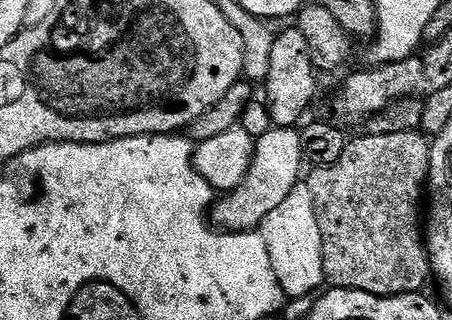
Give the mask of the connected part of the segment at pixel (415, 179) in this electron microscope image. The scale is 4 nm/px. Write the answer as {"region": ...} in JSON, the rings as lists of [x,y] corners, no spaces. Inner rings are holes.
{"region":[[[419,131],[409,133],[381,133],[380,135],[360,134],[360,139],[352,138],[348,142],[345,153],[333,165],[314,168],[306,176],[305,182],[309,193],[313,193],[313,205],[317,213],[317,221],[321,229],[321,249],[323,250],[323,273],[326,282],[332,288],[344,287],[350,291],[373,293],[374,295],[414,295],[424,290],[427,278],[432,278],[431,259],[427,255],[425,227],[421,222],[421,212],[425,207],[425,188],[431,174],[431,143],[426,134]]]}

